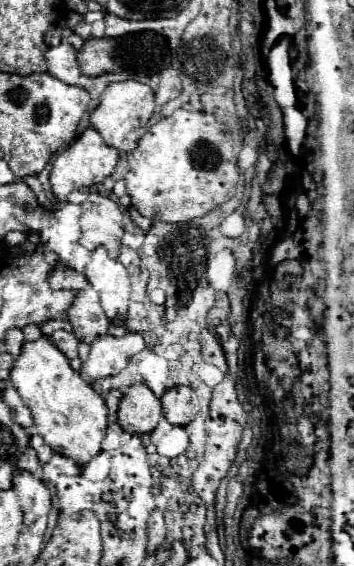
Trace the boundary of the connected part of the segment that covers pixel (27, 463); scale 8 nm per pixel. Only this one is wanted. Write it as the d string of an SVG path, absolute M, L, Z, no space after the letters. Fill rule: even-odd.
M27 447L23 451L23 455L19 457L17 465L19 465L21 471L29 471L29 473L37 473L39 467L41 467L41 463L39 463L39 459L37 459L37 455L35 455L35 451L31 447Z

